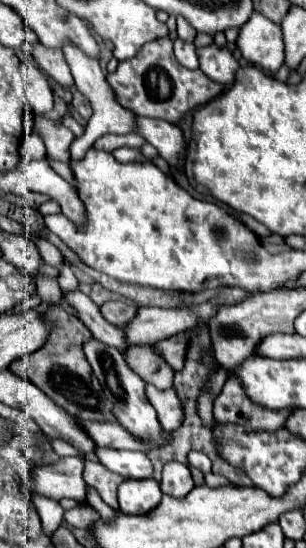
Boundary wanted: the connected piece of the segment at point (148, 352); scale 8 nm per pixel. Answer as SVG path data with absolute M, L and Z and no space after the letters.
M135 345L125 353L125 361L129 367L149 385L157 385L159 389L171 389L173 385L173 369L161 359L161 355L153 349L153 345Z

